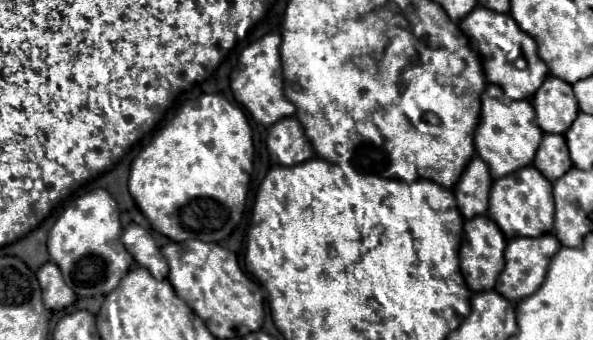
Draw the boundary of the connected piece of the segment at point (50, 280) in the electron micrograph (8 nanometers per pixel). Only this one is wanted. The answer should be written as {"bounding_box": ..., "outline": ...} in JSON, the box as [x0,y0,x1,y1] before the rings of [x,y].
{"bounding_box":[38,262,76,310],"outline":[[[46,262],[38,272],[38,282],[42,288],[42,298],[44,298],[44,306],[48,310],[64,310],[68,306],[74,304],[76,294],[72,292],[72,288],[68,288],[64,284],[64,278],[60,276],[60,268],[56,268],[56,264]]]}

